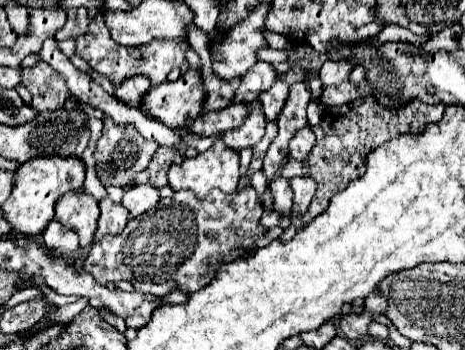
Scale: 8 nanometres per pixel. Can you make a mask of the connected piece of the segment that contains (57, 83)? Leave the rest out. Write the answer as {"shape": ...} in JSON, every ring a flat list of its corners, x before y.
{"shape":[[41,59,34,67,24,67,22,69,22,85,32,93,32,103,30,107,34,107,36,111,44,111,44,109,58,109,66,103,68,99,68,87,64,83,64,77,60,73,54,73,54,69]]}

